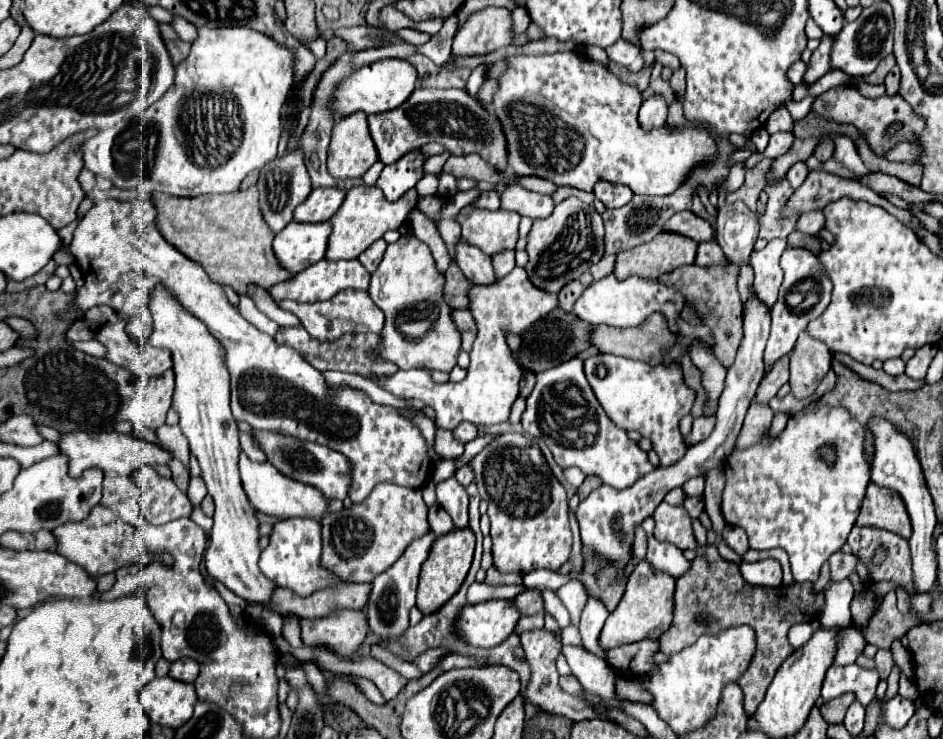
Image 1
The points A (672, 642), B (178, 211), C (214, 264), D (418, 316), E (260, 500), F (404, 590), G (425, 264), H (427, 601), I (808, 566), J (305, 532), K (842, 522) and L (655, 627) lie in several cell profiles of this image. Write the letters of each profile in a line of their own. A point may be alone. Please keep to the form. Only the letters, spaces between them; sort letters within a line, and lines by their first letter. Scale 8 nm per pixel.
A
B C
D G
E
F
H
I K
J
L

